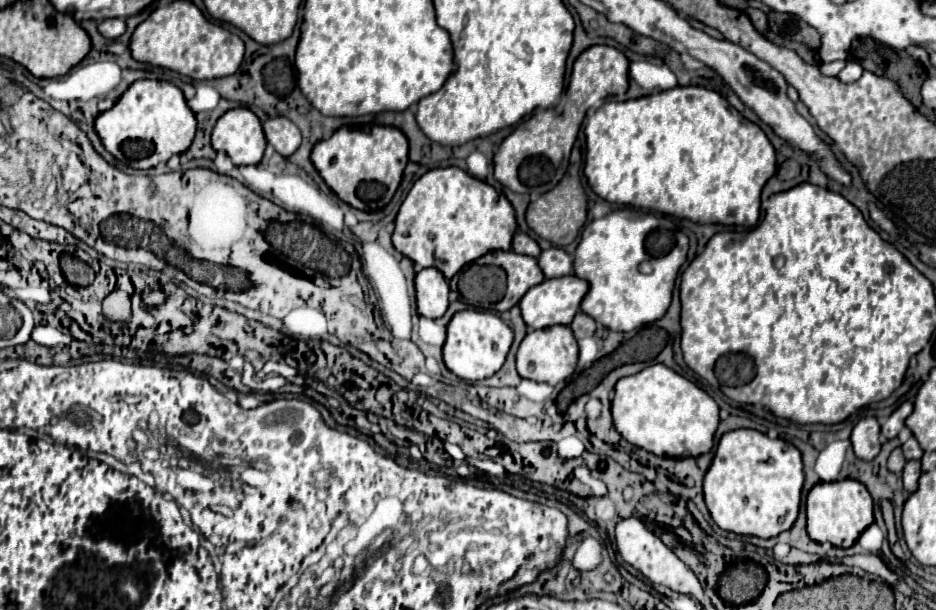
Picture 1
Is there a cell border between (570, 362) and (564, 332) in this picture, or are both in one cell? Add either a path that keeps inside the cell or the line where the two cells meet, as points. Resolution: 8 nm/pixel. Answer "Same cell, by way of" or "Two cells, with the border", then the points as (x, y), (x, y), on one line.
Same cell, by way of (559, 349)

